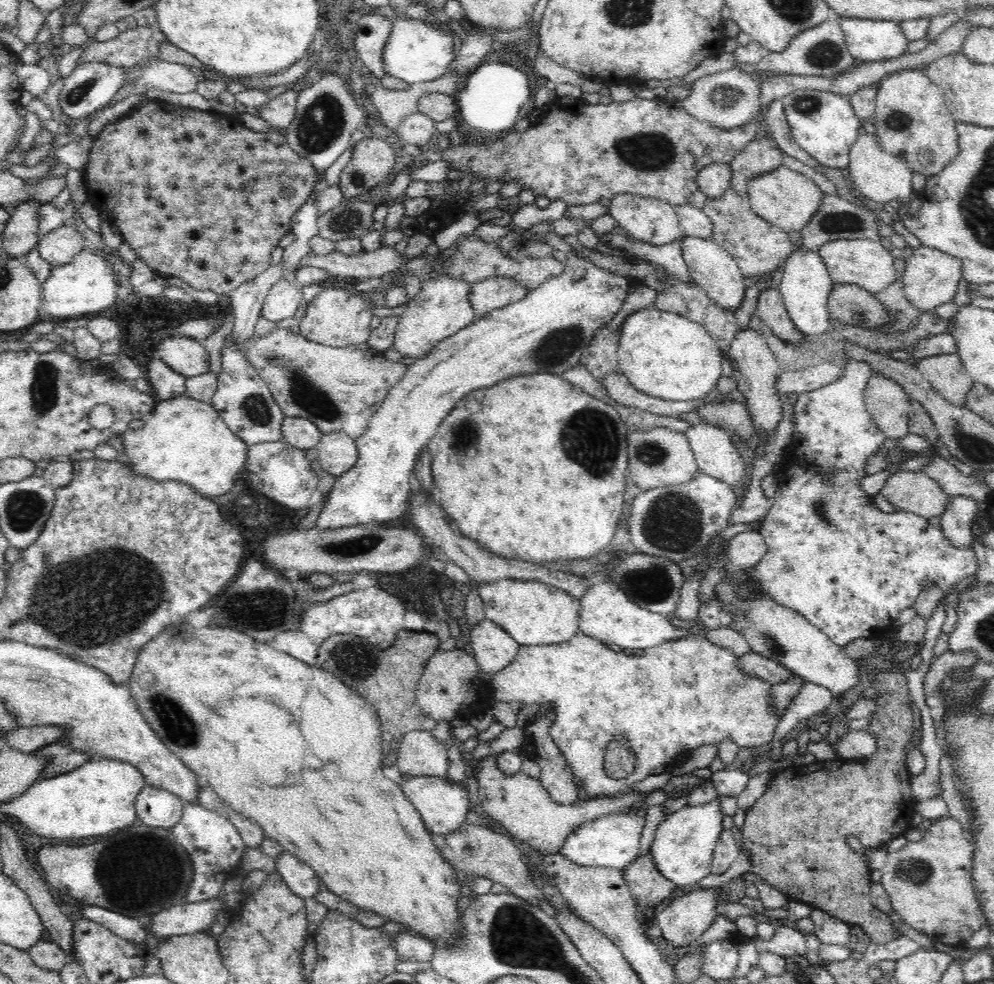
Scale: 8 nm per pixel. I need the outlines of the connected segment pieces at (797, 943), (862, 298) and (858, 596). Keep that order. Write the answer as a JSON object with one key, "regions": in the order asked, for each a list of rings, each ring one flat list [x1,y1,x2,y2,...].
{"regions":[[[782,925,774,932,772,940,759,940,756,936,753,936,752,940,758,954,762,951,770,951,787,958,794,955,804,956,806,953,806,942,809,938,805,937,799,930]],[[836,284,828,296,831,318,842,324,862,328,878,328,894,322,892,313,874,295,857,284]],[[849,360,844,375,831,384,812,392,798,396,794,404,794,438,787,447,778,475,776,502,764,515,759,533,764,537,767,551,764,558,754,566,746,568,744,574,738,574,735,582,754,585,758,591,764,591,774,597,780,605,796,611,806,617,810,624,818,627,830,640,841,648,846,648,852,640,860,638,880,638,899,623,901,612,916,602,923,588,930,583,938,585,944,596,926,622,926,632,920,650,921,664,916,670,907,669,906,677,911,699,921,711,921,739,919,749,925,757,925,771,921,777,913,778,910,786,916,802,940,796,939,760,943,747,938,744,934,711,926,704,923,680,929,671,937,639,946,620,945,603,954,584,963,578,974,576,978,572,976,551,970,548,956,548,942,532,941,526,931,525,923,516,899,510,885,514,869,504,869,496,862,488,860,480,867,475,866,462,884,444,884,434,878,429,865,404,868,380,874,375,866,361]]]}

